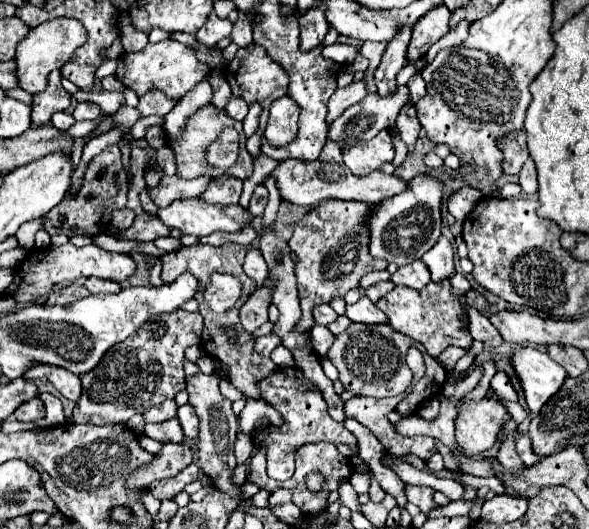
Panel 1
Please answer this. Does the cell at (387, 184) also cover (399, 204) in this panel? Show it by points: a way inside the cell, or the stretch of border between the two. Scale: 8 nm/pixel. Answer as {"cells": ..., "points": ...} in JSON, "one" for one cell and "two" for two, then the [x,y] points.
{"cells":"two","points":[[372,205],[379,203],[382,199],[399,195],[406,189],[407,183]]}

